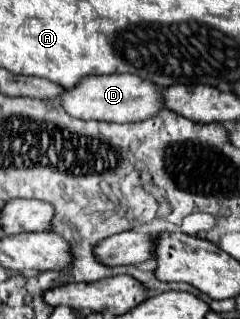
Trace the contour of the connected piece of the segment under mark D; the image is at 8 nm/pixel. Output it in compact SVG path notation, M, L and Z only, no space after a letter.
M85 75L73 89L65 89L59 95L61 107L79 119L95 121L113 121L113 123L131 123L143 121L163 109L161 89L153 83L139 79L137 75Z

